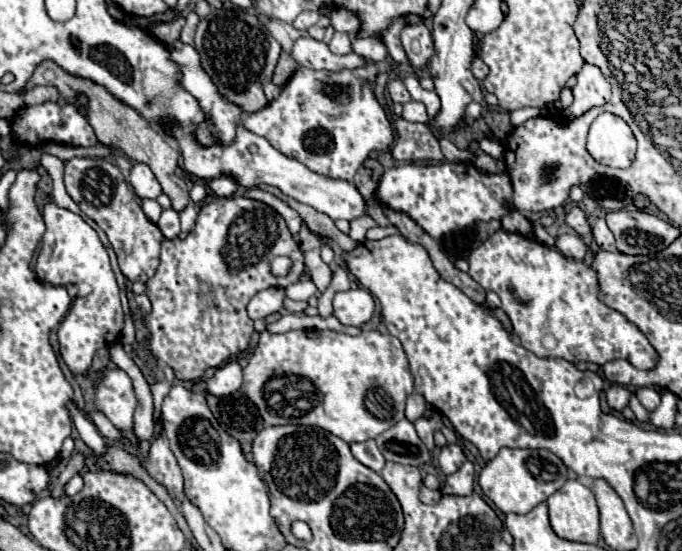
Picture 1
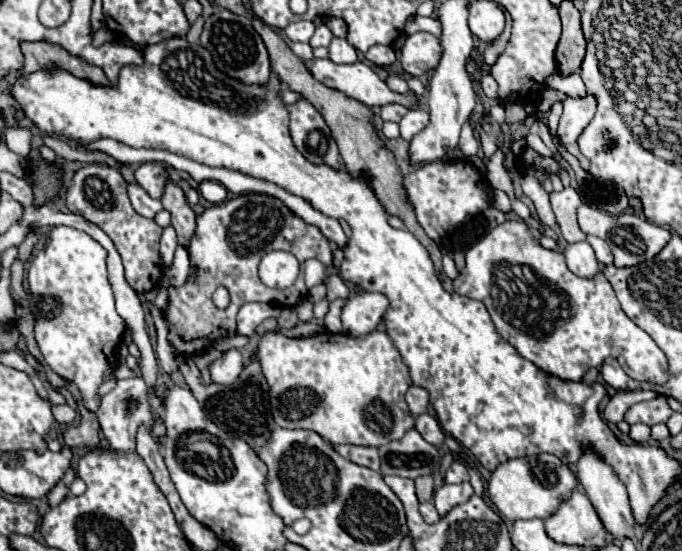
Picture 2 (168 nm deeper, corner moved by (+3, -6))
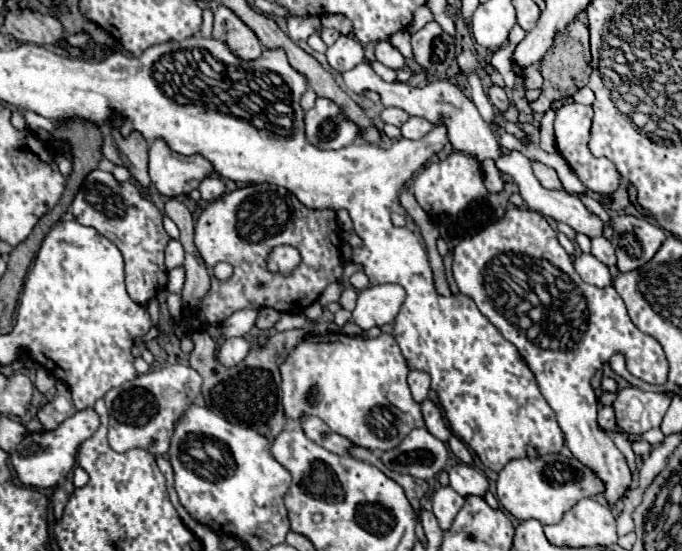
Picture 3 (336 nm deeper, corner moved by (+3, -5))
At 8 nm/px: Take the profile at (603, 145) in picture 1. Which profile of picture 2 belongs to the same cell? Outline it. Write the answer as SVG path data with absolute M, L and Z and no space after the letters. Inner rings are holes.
M586 95L580 99L568 97L564 101L564 113L560 117L560 125L558 125L558 137L564 143L564 147L576 155L581 167L588 171L589 160L578 149L578 135L582 133L582 129L590 123L590 119L596 113L596 97Z

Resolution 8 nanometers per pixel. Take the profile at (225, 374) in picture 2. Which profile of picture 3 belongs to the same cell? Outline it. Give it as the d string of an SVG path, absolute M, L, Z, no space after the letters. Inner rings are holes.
M226 338L224 344L220 346L218 360L228 368L232 368L234 364L240 364L246 358L246 354L250 352L250 346L252 344L244 338Z

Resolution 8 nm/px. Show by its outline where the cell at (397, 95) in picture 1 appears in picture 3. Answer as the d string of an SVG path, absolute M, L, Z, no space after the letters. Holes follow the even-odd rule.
M384 108L382 110L382 120L386 122L386 124L394 124L394 126L402 126L406 120L408 120L410 116L406 114L406 112L402 112L400 108Z

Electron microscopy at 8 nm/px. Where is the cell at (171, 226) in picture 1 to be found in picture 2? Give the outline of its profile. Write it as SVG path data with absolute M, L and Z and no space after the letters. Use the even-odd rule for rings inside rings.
M168 225L164 227L164 233L160 237L160 255L162 255L164 265L172 265L174 251L176 251L176 231L172 225Z

